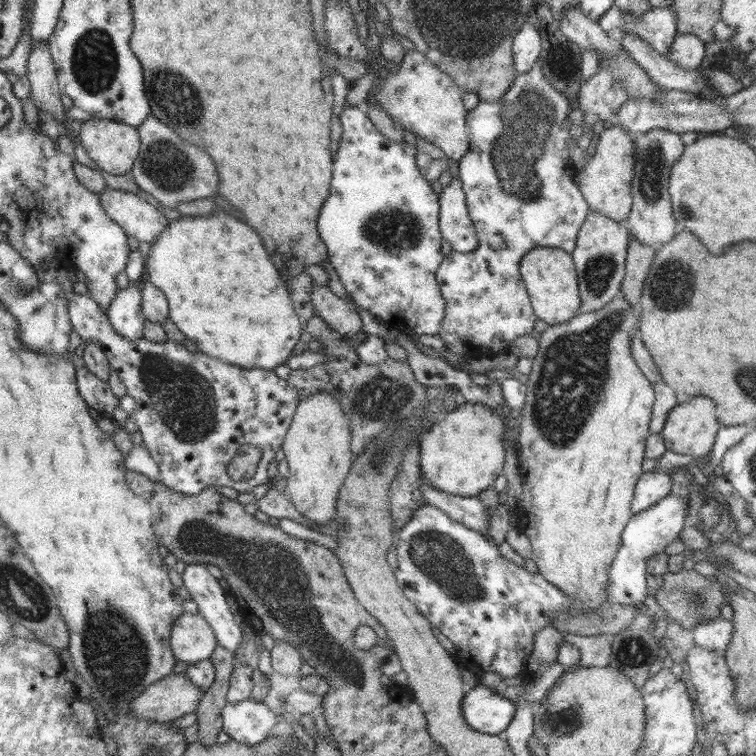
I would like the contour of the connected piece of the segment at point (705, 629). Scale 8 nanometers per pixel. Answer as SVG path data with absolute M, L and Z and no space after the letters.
M720 617L700 622L698 626L694 626L691 634L696 645L709 651L725 652L732 638L732 631L734 631L732 622Z

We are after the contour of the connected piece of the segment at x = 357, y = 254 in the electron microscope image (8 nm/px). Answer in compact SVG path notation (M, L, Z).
M344 106L339 114L339 118L344 132L342 132L336 156L334 156L334 176L332 176L332 184L330 184L330 196L326 198L326 202L322 206L317 226L318 234L327 246L328 262L336 270L340 277L340 282L350 295L351 302L365 308L378 319L384 320L388 327L396 327L399 333L412 335L412 337L417 337L421 334L432 334L434 336L441 329L441 322L445 315L445 300L438 287L435 274L438 265L445 257L440 252L442 250L440 242L443 236L439 229L439 195L432 191L432 187L430 187L431 182L423 177L423 174L417 167L415 156L419 152L418 148L415 149L411 145L406 144L406 142L404 142L404 145L400 145L388 139L388 137L376 130L372 121L358 107Z

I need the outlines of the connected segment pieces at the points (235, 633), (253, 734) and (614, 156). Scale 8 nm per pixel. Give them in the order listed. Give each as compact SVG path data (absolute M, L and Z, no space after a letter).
M187 564L181 574L189 596L198 605L198 615L206 620L217 638L218 645L232 654L243 639L239 620L230 611L224 589L204 565Z
M250 698L240 702L227 702L221 712L223 718L223 731L230 735L230 738L242 744L258 744L271 736L270 730L276 726L278 717L264 703Z
M607 125L595 144L595 154L587 158L582 171L577 174L579 189L591 210L624 224L633 203L631 182L635 152L631 136L622 125Z

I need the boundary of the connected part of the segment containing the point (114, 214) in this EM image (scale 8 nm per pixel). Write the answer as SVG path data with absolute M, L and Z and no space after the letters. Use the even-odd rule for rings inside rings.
M107 187L98 198L106 214L139 242L158 240L170 221L145 198L128 191Z

